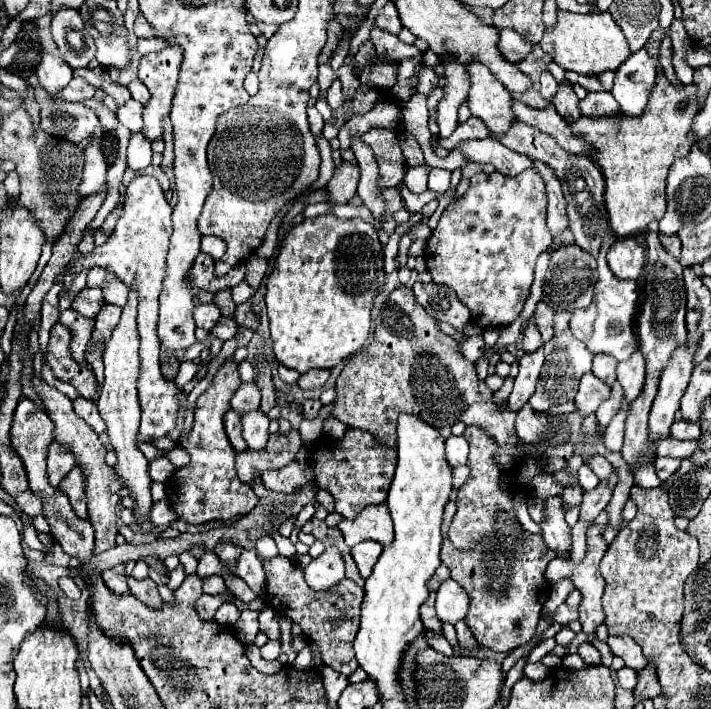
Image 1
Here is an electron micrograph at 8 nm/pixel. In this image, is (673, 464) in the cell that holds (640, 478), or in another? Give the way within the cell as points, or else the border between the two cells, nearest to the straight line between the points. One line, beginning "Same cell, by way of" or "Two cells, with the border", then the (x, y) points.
Two cells, with the border (653, 461), (655, 471), (657, 471), (657, 475), (659, 476), (659, 479), (662, 482)

